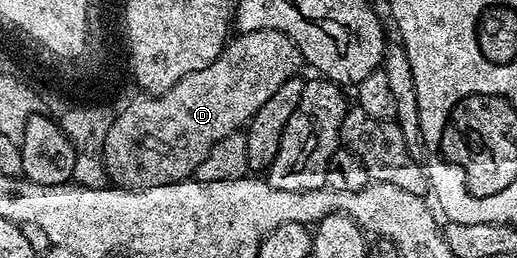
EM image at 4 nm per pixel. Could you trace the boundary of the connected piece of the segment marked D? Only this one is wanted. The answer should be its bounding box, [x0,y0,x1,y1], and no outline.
[104,29,302,189]

